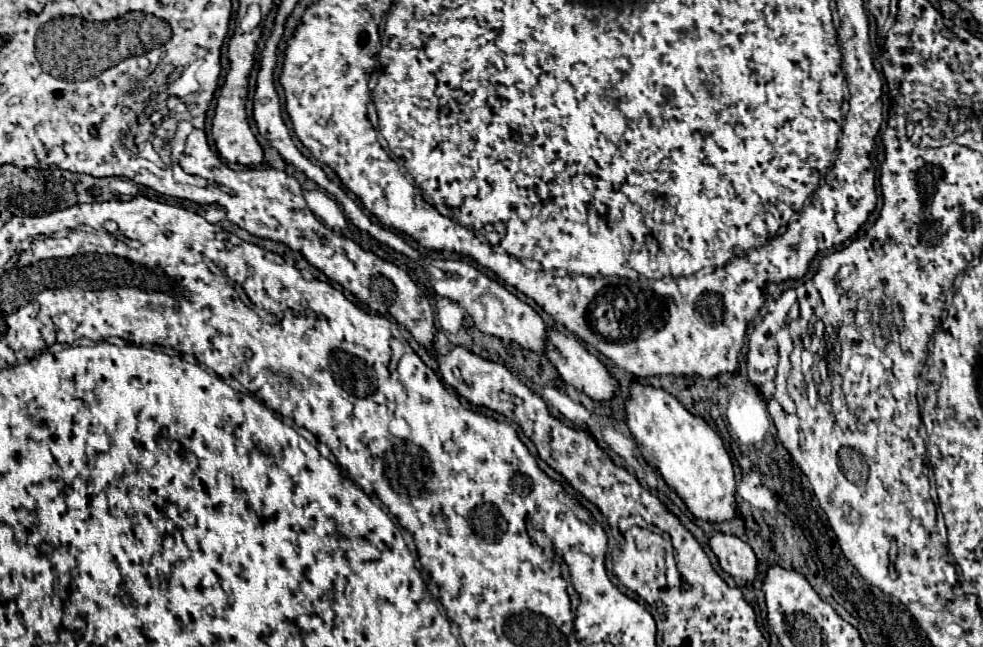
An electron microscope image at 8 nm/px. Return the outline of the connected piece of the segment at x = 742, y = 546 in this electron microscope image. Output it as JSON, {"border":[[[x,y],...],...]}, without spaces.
{"border":[[[713,532],[709,538],[709,546],[717,556],[721,568],[733,578],[747,582],[757,576],[757,558],[747,542],[739,540],[733,534]]]}

